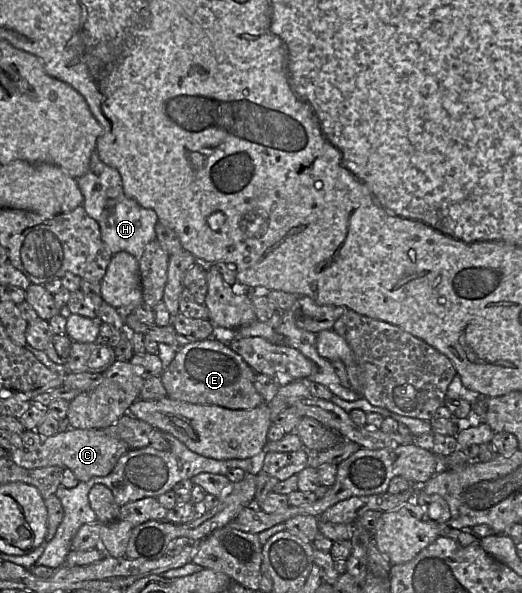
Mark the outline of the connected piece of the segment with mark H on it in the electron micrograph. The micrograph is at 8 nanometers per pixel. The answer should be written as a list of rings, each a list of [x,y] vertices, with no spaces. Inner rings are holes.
[[[96,150],[91,155],[88,172],[76,180],[84,198],[82,206],[99,224],[101,239],[109,251],[113,255],[125,251],[139,261],[146,245],[156,240],[158,217],[155,211],[140,206],[124,194],[120,173],[103,163]]]

